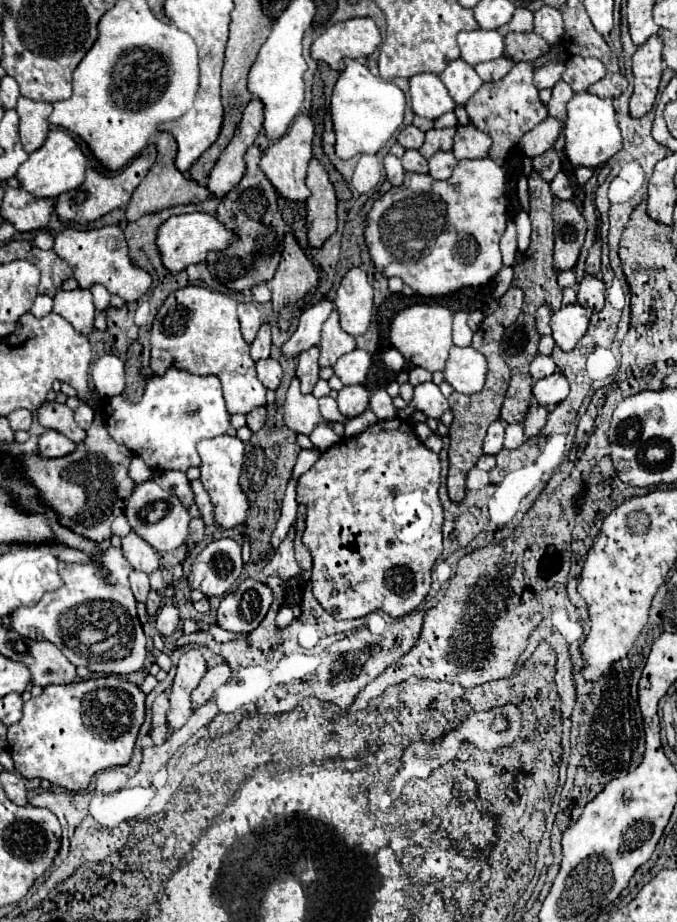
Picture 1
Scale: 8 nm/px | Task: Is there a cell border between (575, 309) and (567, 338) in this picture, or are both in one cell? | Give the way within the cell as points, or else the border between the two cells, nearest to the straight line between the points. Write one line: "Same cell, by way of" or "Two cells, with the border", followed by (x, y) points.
Same cell, by way of (572, 324)

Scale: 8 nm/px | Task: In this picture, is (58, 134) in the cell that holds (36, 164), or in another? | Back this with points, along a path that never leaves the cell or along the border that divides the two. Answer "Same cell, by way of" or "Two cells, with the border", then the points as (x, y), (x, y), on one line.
Same cell, by way of (35, 166), (45, 163)

